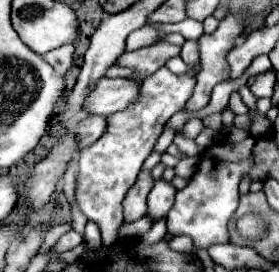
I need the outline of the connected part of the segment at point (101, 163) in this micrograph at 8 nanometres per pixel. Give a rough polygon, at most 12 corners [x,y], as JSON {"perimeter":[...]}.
{"perimeter":[[157,69],[81,149],[77,205],[117,241],[123,197],[193,73]]}

